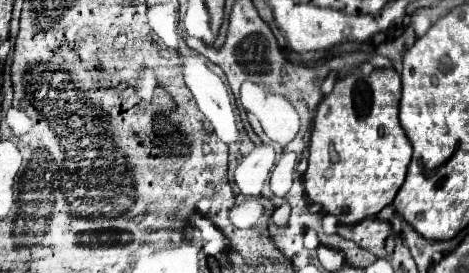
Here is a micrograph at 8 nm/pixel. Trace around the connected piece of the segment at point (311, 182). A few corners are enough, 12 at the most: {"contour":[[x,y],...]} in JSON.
{"contour":[[397,69],[319,103],[303,185],[339,223],[393,203],[411,161]]}

